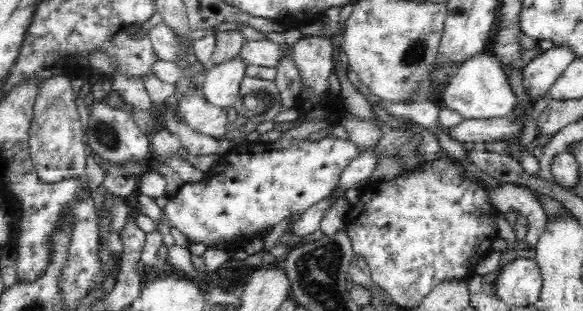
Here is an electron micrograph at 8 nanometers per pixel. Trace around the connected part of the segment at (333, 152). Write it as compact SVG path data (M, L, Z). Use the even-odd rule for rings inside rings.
M300 77L300 89L294 109L297 110L298 117L289 121L290 127L281 133L276 141L261 142L250 138L246 142L234 143L224 153L217 154L215 166L204 172L202 180L184 183L183 187L170 197L170 201L162 209L163 213L168 216L173 227L186 235L190 244L202 243L206 247L223 245L232 257L240 256L244 242L255 240L285 219L302 214L333 193L344 168L350 165L359 153L357 145L350 140L337 140L329 134L338 125L341 115L346 112L338 87L333 81L328 93L317 95L315 91L305 87ZM316 132L326 132L326 135L315 142L292 142L302 141Z

